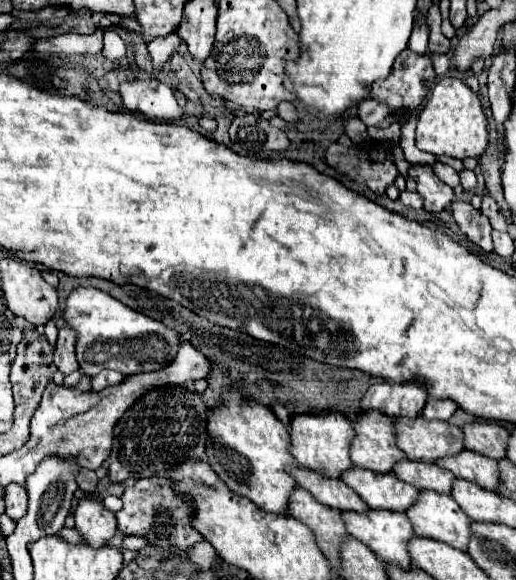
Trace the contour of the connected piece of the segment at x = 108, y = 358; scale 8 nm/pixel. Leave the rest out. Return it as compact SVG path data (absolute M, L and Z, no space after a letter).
M76 288L68 296L64 318L74 330L78 330L76 354L80 368L88 378L106 368L118 370L126 376L148 372L150 366L160 370L166 368L180 350L180 334L176 330L124 306L98 288Z

